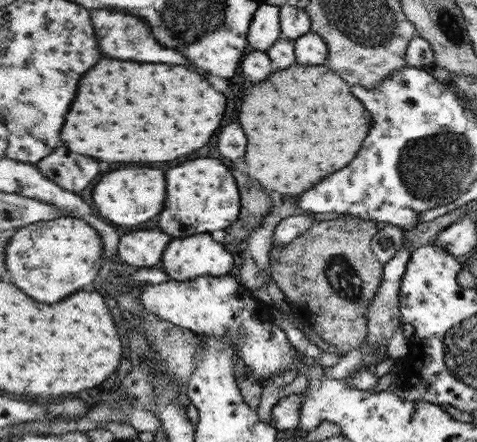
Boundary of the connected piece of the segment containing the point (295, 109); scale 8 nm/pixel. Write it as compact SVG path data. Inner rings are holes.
M299 65L291 66L291 68L287 68L287 70L279 70L279 72L271 74L267 80L263 80L261 84L253 86L253 88L249 90L249 94L245 96L243 104L241 104L239 124L243 126L243 130L247 130L247 140L251 142L251 146L247 146L247 158L245 158L245 162L247 162L247 166L249 166L249 174L251 174L255 180L259 180L259 184L265 186L265 188L271 188L271 190L275 190L275 192L281 192L283 196L298 196L302 192L305 192L305 190L313 188L313 186L315 186L319 180L323 180L325 176L329 176L329 174L333 174L333 172L337 172L337 170L341 170L341 168L345 168L345 166L350 164L351 160L357 156L359 148L362 148L361 144L363 144L363 138L369 136L369 130L373 127L373 119L371 118L370 112L367 111L366 108L363 108L363 104L351 94L351 86L349 86L343 78L339 78L333 70L329 70L327 66Z

